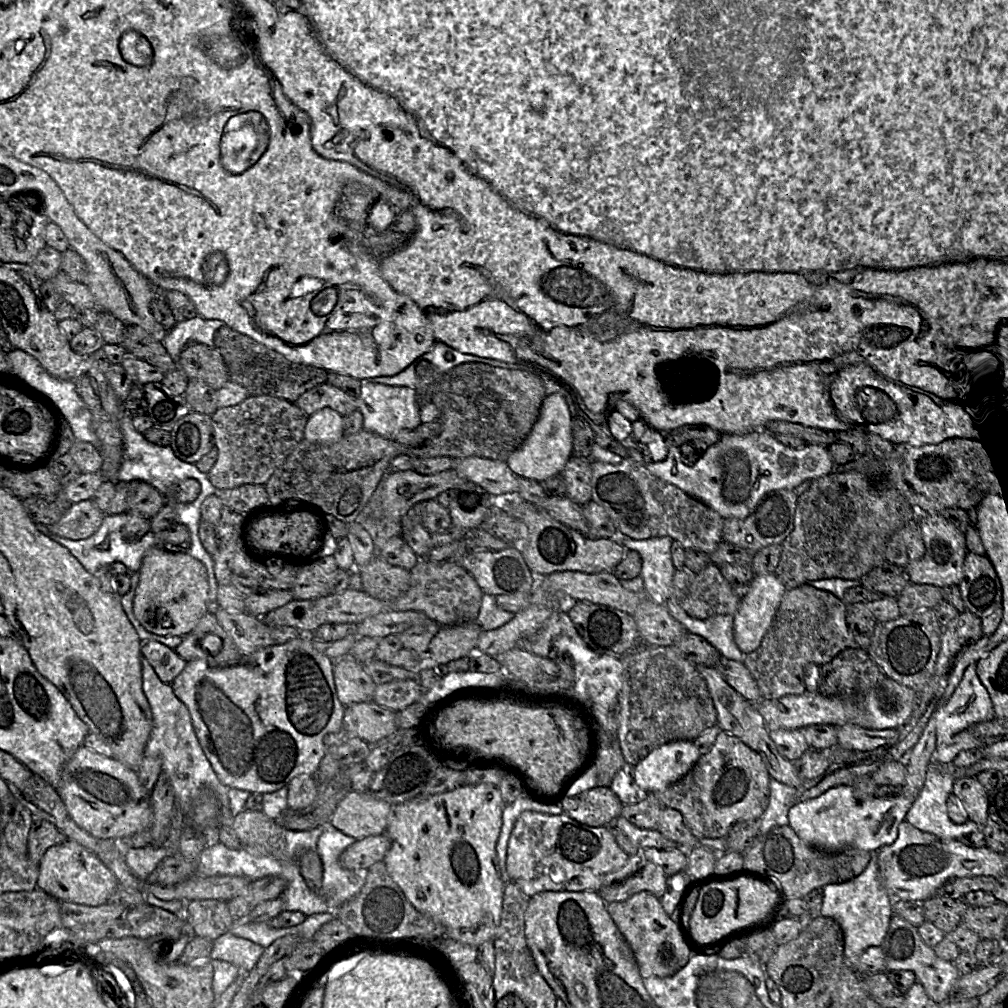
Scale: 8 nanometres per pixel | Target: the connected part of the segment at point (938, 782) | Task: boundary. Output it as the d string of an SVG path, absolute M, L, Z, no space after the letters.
M935 761L931 762L926 771L922 791L907 812L905 821L923 832L934 834L945 839L959 840L964 835L969 835L976 831L982 831L983 826L970 820L963 824L955 824L949 818L946 804L948 797L953 792L953 786L956 780L957 779L955 779L950 773L946 772L939 763Z

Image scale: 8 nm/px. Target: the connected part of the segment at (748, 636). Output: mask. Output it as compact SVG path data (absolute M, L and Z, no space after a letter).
M775 574L754 576L748 593L741 598L738 609L733 615L734 640L743 653L753 652L760 646L786 591L787 588Z

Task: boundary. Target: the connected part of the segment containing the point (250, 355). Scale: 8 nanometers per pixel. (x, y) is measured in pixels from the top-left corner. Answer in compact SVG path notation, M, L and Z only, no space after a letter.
M228 325L215 331L214 347L223 356L230 380L246 388L250 395L268 395L295 402L307 390L327 382L328 371L325 369L292 362L279 352Z

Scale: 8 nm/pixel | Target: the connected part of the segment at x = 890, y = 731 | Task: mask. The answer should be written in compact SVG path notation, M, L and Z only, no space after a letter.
M853 724L837 727L837 745L845 750L871 751L894 744L901 737L901 728L870 729Z

